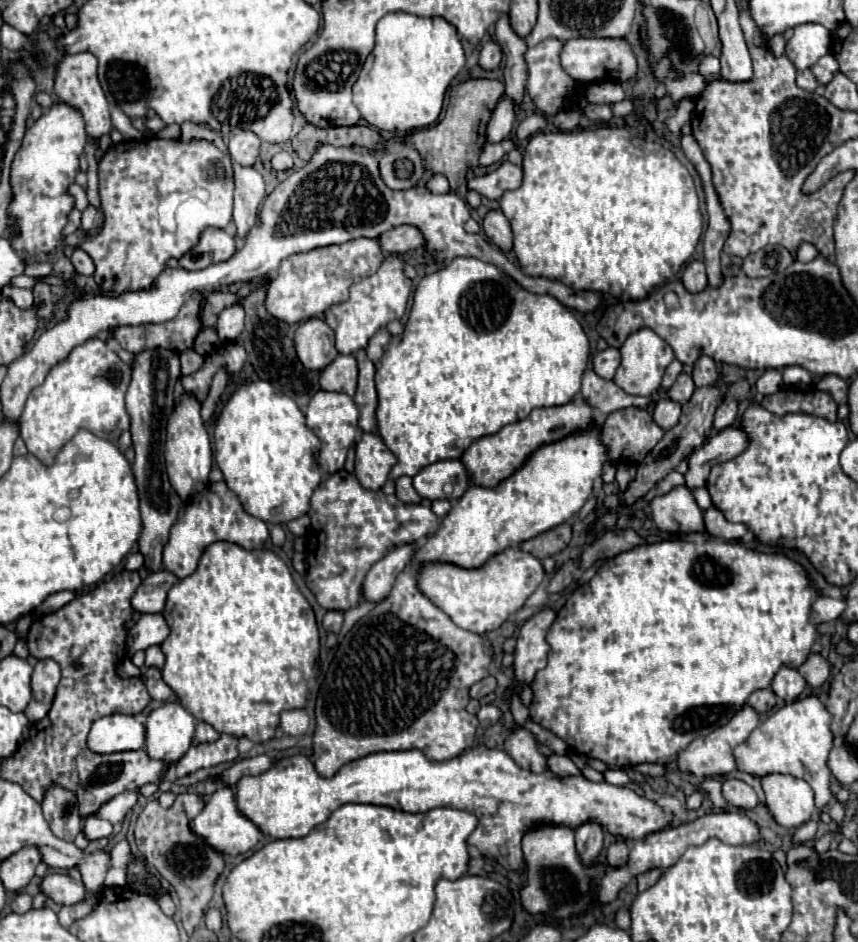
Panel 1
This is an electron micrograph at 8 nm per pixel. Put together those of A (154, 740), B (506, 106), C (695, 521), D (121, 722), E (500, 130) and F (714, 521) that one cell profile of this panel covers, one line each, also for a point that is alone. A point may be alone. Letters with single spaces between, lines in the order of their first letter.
A
B E
C
D
F

